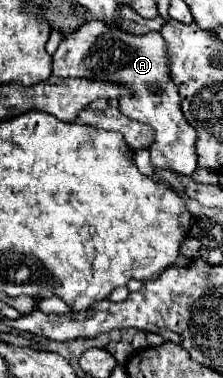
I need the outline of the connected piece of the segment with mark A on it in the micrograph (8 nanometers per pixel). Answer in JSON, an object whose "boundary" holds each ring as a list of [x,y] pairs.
{"boundary":[[[90,21],[70,31],[58,51],[52,55],[52,75],[56,77],[78,77],[78,79],[98,79],[112,81],[132,89],[130,97],[118,99],[118,109],[130,119],[146,123],[154,129],[156,139],[150,145],[152,167],[168,169],[178,175],[192,175],[196,171],[196,143],[198,135],[194,127],[184,119],[180,109],[178,89],[170,77],[170,57],[166,41],[160,31],[150,31],[146,35],[134,35],[118,27],[110,27],[102,21]]]}

